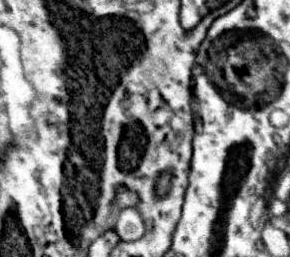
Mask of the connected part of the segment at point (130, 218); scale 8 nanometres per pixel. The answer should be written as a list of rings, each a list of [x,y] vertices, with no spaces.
[[[123,209],[117,215],[115,231],[123,241],[141,239],[143,233],[145,233],[145,225],[143,225],[143,219],[139,217],[139,211],[137,209]]]

